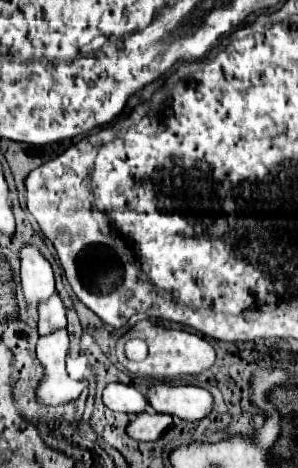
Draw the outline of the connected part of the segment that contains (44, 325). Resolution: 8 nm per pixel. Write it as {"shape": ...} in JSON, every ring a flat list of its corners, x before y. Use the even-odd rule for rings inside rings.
{"shape":[[53,293,53,297,49,297,49,301,41,301,39,309,39,333,47,335,59,327,67,325,65,319,65,305,59,297,59,293]]}

